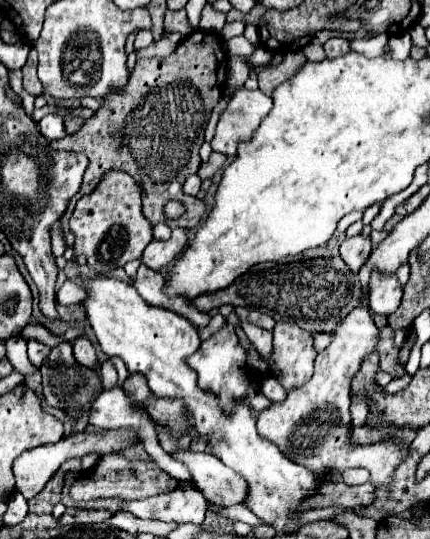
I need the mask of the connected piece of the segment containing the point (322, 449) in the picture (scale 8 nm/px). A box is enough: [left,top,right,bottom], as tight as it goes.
[258,299,410,487]

